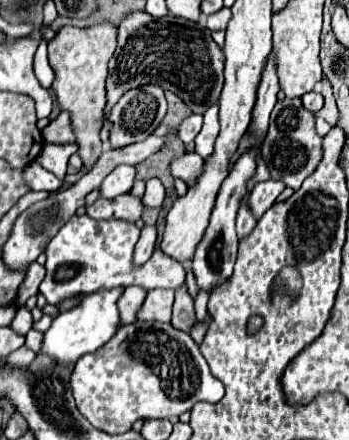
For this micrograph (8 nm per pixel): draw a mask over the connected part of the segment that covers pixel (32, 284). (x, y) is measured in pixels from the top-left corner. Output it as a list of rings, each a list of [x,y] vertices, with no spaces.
[[[33,262],[27,270],[27,278],[25,278],[25,284],[21,284],[19,288],[19,298],[17,298],[17,306],[23,306],[23,302],[29,298],[29,296],[35,296],[37,290],[39,290],[39,284],[41,280],[45,278],[45,268],[39,264],[39,262]]]

